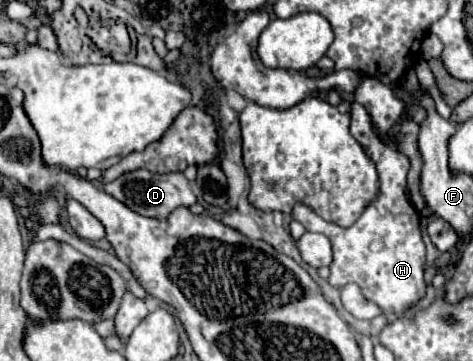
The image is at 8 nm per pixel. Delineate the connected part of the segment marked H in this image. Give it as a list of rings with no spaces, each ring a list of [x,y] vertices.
[[[358,102],[352,104],[350,132],[376,162],[378,176],[380,176],[378,200],[372,202],[366,208],[366,212],[358,218],[358,222],[352,224],[350,228],[342,228],[342,226],[322,220],[304,204],[298,204],[292,210],[292,216],[308,232],[320,232],[330,238],[334,260],[330,264],[328,282],[332,286],[342,288],[344,284],[354,282],[362,288],[362,294],[370,302],[378,304],[386,314],[400,314],[410,304],[424,298],[426,294],[426,282],[424,282],[426,245],[418,228],[420,214],[416,212],[412,202],[406,198],[406,172],[408,172],[410,162],[404,154],[400,154],[392,146],[384,146],[380,142],[380,138],[374,134],[372,120],[366,108]]]

